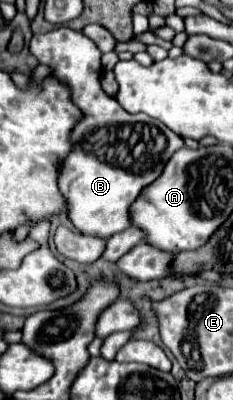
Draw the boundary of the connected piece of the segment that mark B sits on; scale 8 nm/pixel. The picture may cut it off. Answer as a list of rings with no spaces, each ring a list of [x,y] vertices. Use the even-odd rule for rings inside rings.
[[[59,27],[43,35],[33,35],[29,49],[39,63],[53,67],[53,77],[65,81],[73,89],[73,101],[83,111],[83,119],[71,135],[75,149],[65,159],[59,177],[59,189],[69,203],[67,215],[81,233],[103,239],[121,233],[131,225],[131,203],[139,197],[143,187],[161,175],[165,163],[177,149],[185,147],[185,143],[161,121],[145,113],[131,115],[123,111],[113,97],[105,95],[99,83],[101,51],[81,31]]]

